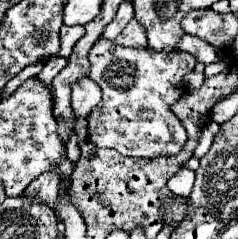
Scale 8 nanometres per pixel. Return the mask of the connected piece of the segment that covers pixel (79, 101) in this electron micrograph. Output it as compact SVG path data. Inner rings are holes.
M87 76L73 84L71 94L71 106L79 118L87 118L93 106L97 106L101 100L101 88Z

